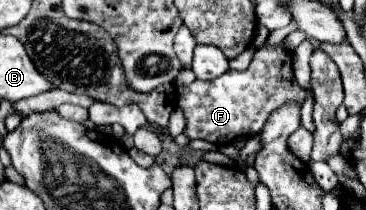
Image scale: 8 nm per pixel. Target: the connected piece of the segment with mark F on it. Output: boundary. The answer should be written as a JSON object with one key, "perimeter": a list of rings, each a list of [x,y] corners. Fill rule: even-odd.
{"perimeter":[[[263,44],[255,50],[251,64],[243,72],[229,70],[215,80],[195,80],[187,86],[177,86],[177,106],[183,110],[187,128],[185,136],[189,140],[201,138],[211,144],[229,144],[237,138],[261,134],[267,118],[283,104],[295,102],[303,104],[307,98],[307,88],[299,86],[293,68],[291,52],[281,44]]]}

